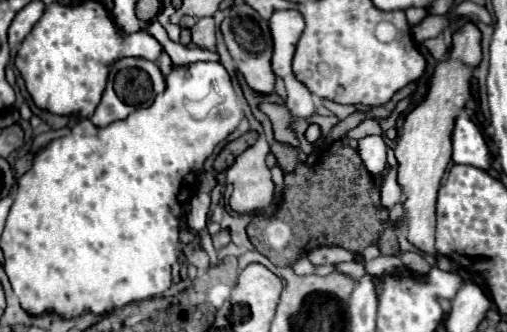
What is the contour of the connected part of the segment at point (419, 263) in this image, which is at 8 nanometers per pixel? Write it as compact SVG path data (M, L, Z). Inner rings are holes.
M403 253L401 259L403 259L403 263L405 263L407 269L417 271L417 273L421 273L421 275L427 275L429 269L431 269L431 265L429 265L419 253Z

